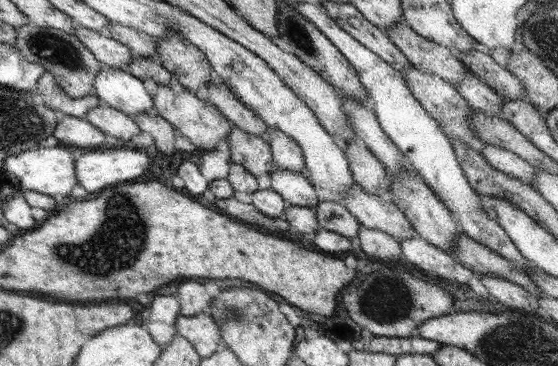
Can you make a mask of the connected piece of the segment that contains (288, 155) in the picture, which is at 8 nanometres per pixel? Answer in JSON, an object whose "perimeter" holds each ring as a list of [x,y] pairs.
{"perimeter":[[[268,128],[268,134],[265,138],[269,143],[278,170],[288,170],[289,172],[303,170],[304,156],[302,155],[302,148],[293,138],[276,128]]]}

